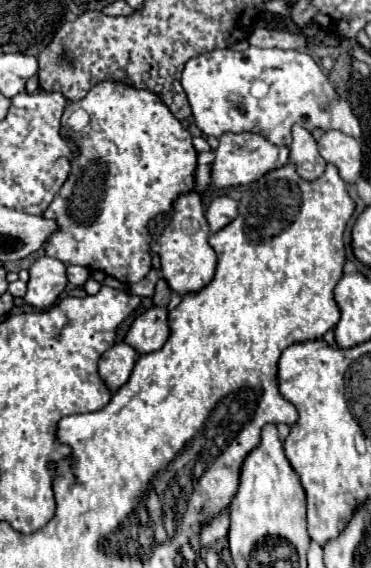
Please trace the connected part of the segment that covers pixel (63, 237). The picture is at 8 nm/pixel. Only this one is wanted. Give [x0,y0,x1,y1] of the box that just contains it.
[42,81,198,285]

